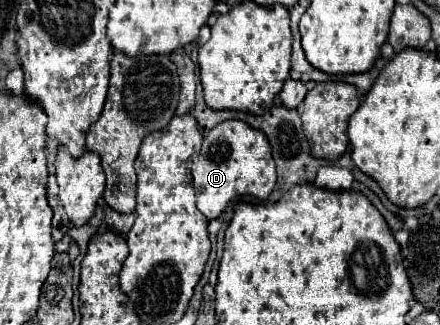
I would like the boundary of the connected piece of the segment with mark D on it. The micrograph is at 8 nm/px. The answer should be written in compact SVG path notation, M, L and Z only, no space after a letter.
M226 121L204 135L202 151L192 163L192 183L198 195L198 209L208 221L218 219L232 197L252 195L266 199L276 185L276 165L264 133L248 127L242 121Z

